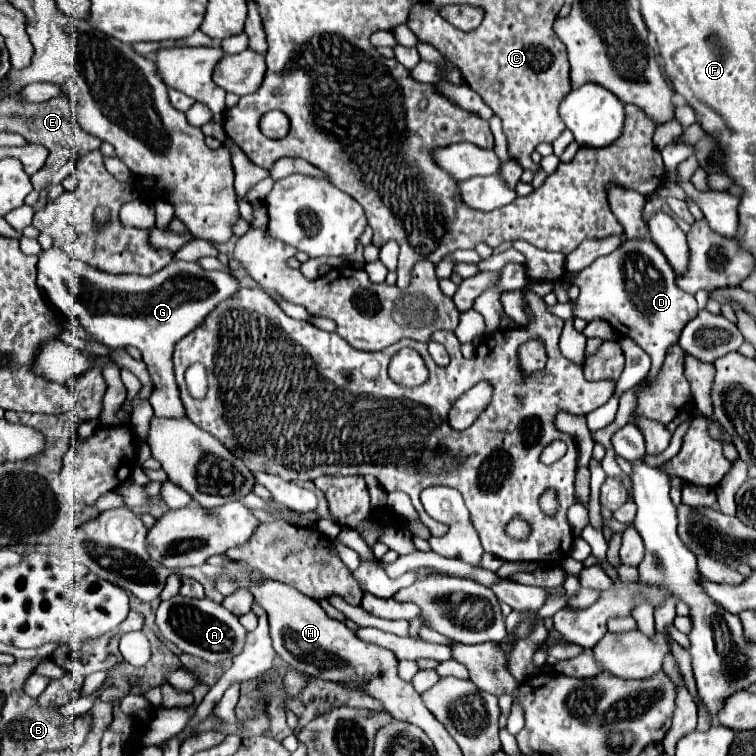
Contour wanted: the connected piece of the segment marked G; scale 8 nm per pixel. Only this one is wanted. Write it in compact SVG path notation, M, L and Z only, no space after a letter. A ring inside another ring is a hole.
M58 247L40 253L38 285L54 307L76 319L86 329L90 339L108 347L132 345L142 351L144 363L148 365L148 373L154 381L150 405L156 417L186 415L172 371L174 345L196 329L218 303L230 299L242 287L232 273L206 271L188 261L172 261L152 275L112 275L74 259ZM76 271L82 275L76 275Z

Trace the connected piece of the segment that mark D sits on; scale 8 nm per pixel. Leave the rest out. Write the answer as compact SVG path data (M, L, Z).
M650 239L624 241L610 255L598 257L576 275L576 285L580 287L580 295L576 299L574 317L586 321L604 319L620 335L636 341L652 359L650 377L658 373L666 351L678 343L684 325L698 313L696 299L678 287L676 273Z

